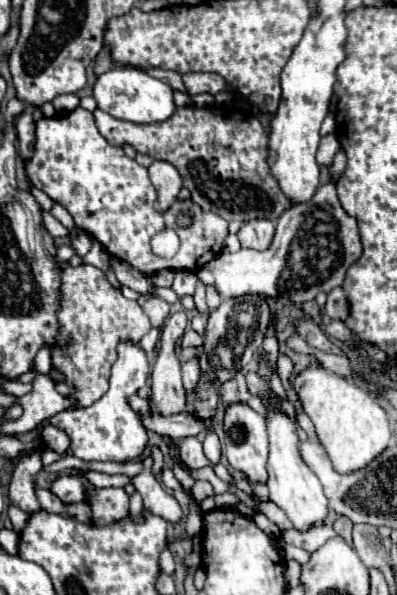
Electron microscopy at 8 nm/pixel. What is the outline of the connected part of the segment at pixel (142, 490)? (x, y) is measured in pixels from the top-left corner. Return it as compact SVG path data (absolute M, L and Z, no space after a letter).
M152 456L145 457L142 463L144 468L140 474L132 478L132 484L142 496L146 510L162 516L168 522L180 522L180 518L182 518L180 504L176 502L174 496L170 496L162 490L162 486L156 482L156 478L152 474Z

